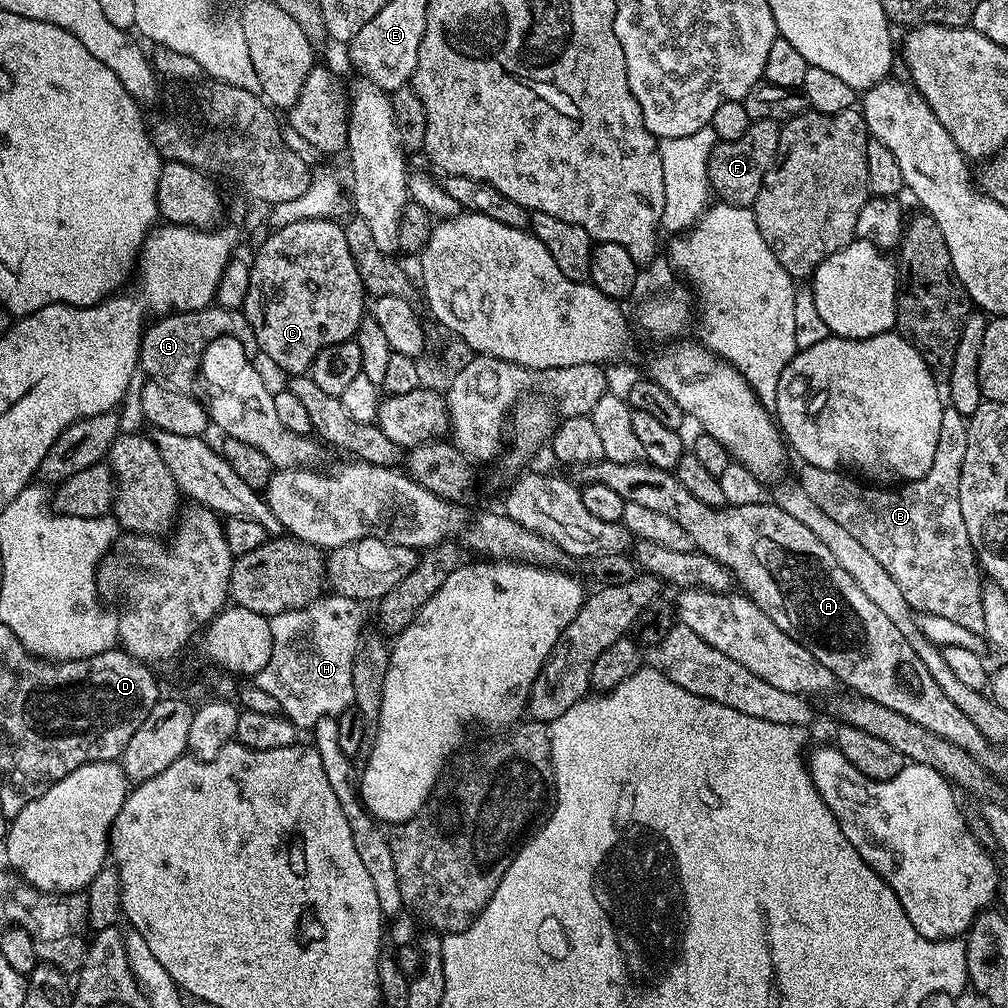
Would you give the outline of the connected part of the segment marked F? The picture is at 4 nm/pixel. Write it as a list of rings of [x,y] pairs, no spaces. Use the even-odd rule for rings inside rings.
[[[753,120],[742,138],[717,142],[708,163],[708,183],[717,201],[739,208],[752,207],[770,166],[776,163],[780,129],[775,120]]]

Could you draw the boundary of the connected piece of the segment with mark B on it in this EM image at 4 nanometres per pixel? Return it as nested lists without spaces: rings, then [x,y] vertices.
[[[948,406],[945,407],[942,414],[942,430],[938,434],[938,450],[934,454],[934,466],[930,466],[928,473],[920,480],[899,485],[893,490],[888,486],[869,486],[867,483],[861,482],[859,479],[853,478],[840,470],[831,472],[822,466],[810,466],[809,464],[801,463],[799,465],[800,476],[798,476],[798,482],[802,486],[802,490],[806,490],[806,494],[810,494],[810,498],[814,498],[814,502],[818,502],[818,506],[822,506],[822,510],[826,510],[826,514],[830,514],[830,518],[834,518],[834,522],[838,522],[845,530],[850,530],[850,534],[854,534],[854,538],[858,538],[858,542],[862,542],[862,546],[866,546],[866,550],[870,550],[870,554],[874,554],[874,558],[878,558],[878,562],[882,562],[886,574],[890,574],[890,578],[894,578],[894,582],[898,582],[898,586],[902,586],[902,594],[906,594],[906,602],[912,609],[920,614],[941,615],[942,618],[958,622],[959,626],[964,626],[967,630],[983,633],[982,569],[976,559],[976,552],[972,548],[970,534],[966,534],[966,522],[962,522],[962,502],[958,498],[958,482],[962,478],[962,461],[966,459],[967,437],[968,420],[962,414],[958,414],[958,410]]]

